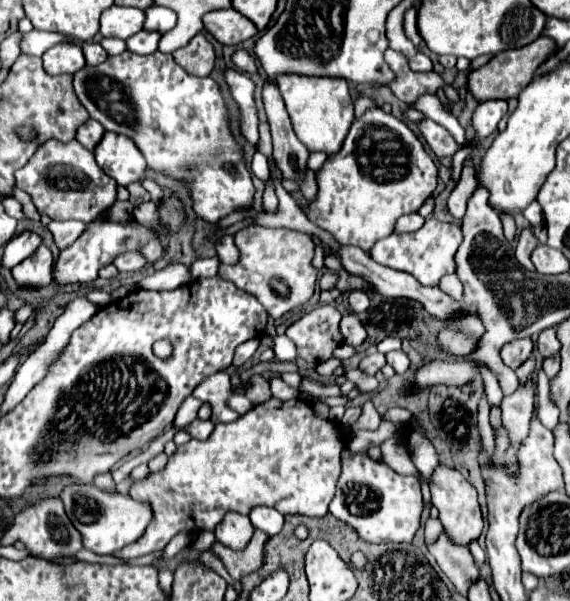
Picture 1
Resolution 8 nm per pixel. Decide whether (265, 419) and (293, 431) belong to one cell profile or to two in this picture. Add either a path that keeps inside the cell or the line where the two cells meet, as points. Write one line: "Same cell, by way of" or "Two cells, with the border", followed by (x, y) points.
Same cell, by way of (280, 431)

